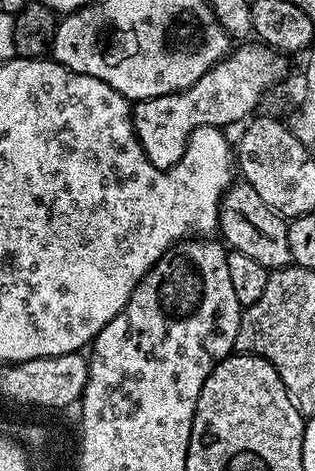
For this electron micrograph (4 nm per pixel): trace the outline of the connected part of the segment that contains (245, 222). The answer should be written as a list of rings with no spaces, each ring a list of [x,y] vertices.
[[[243,180],[233,181],[224,198],[220,201],[220,225],[219,233],[224,233],[223,241],[229,247],[246,256],[258,260],[258,264],[269,268],[287,266],[292,261],[290,256],[290,244],[286,244],[286,232],[288,222],[275,214],[270,207],[250,188],[250,184]]]

